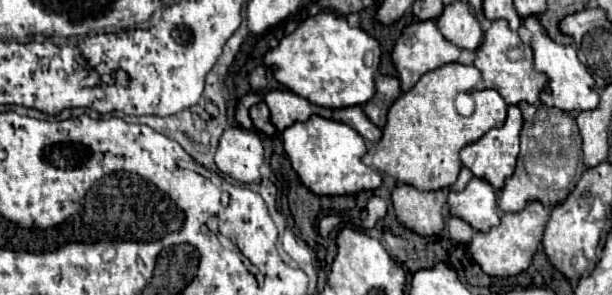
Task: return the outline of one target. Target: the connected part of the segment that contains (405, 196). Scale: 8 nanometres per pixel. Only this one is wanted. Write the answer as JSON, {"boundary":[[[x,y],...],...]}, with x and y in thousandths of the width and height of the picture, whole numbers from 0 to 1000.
{"boundary":[[[755,569],[752,610],[739,637],[712,644],[712,651],[690,651],[676,631],[657,624],[641,651],[641,692],[647,712],[650,753],[686,800],[712,800],[725,773],[725,739],[719,705],[729,692],[735,644],[758,637],[758,617],[768,610],[761,590],[765,576]]]}

